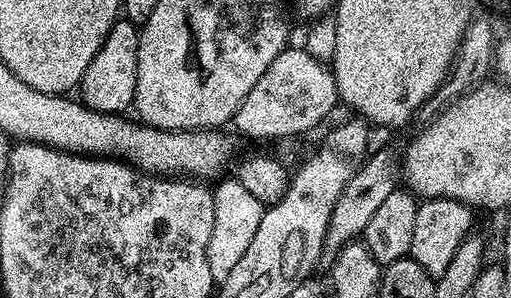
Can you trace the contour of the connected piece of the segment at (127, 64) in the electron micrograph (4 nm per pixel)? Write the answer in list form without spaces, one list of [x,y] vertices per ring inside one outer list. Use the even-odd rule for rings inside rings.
[[[117,20],[113,28],[109,28],[101,48],[97,48],[97,56],[89,60],[89,68],[85,68],[85,76],[81,76],[77,87],[78,97],[84,106],[106,114],[123,114],[134,107],[139,32],[140,27],[126,20]]]

